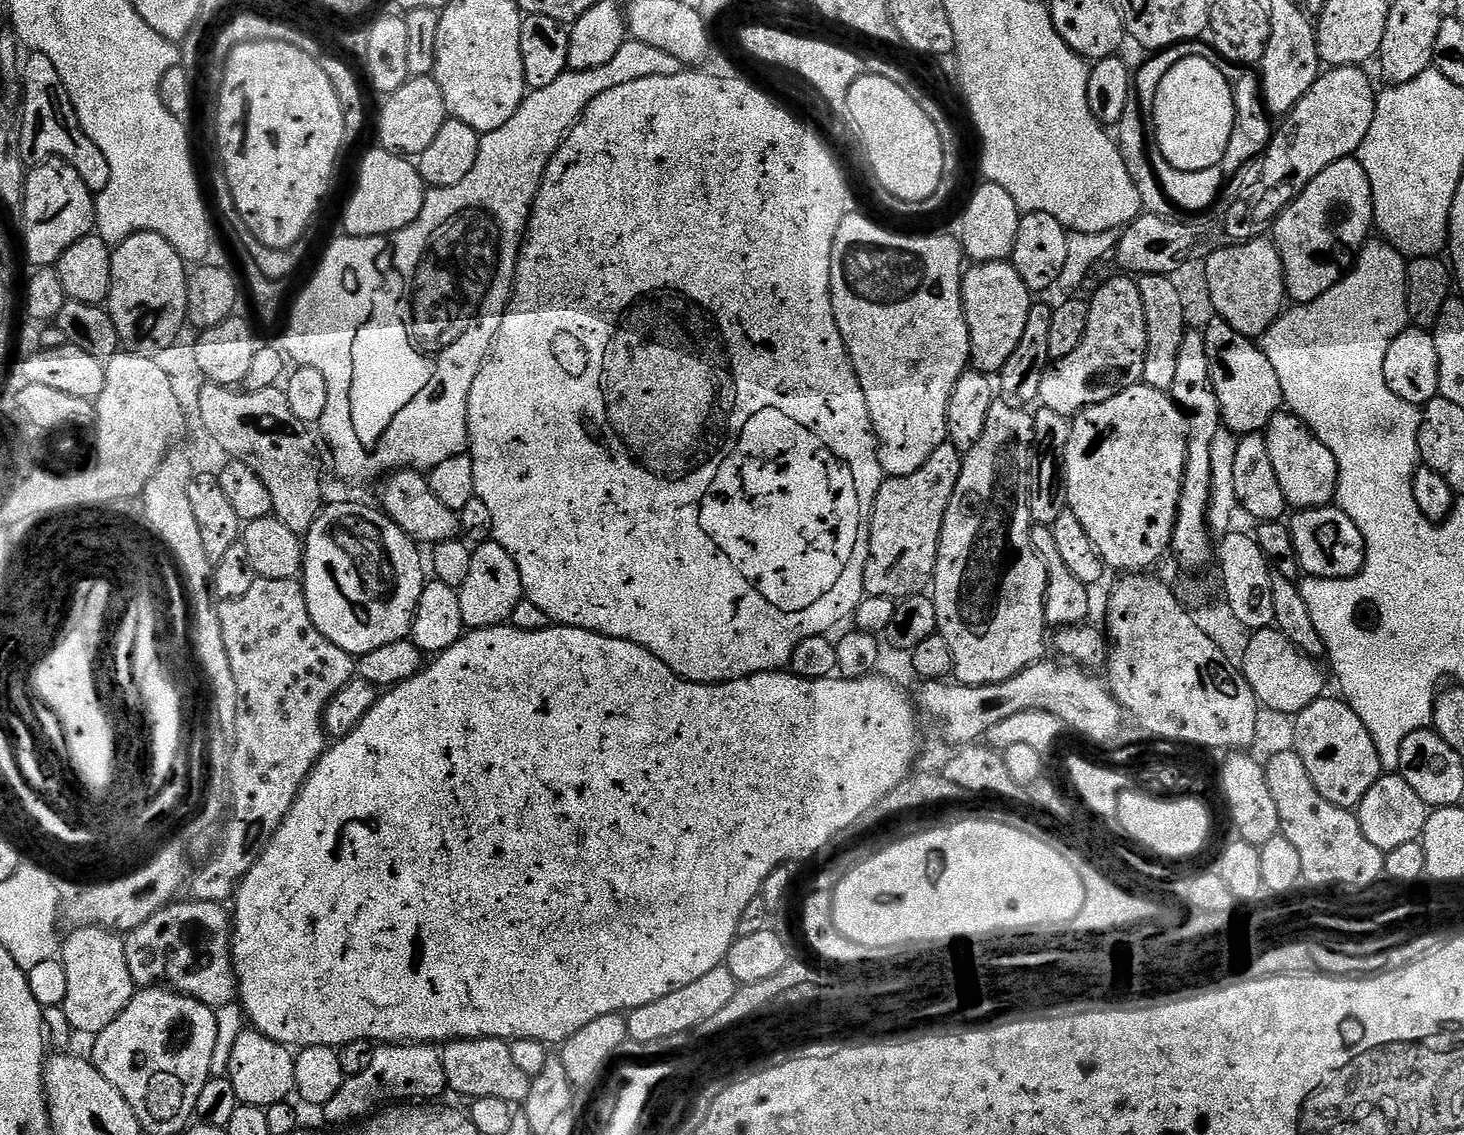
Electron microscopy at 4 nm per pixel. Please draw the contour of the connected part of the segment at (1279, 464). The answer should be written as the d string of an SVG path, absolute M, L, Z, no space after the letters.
M1290 410L1283 411L1271 413L1263 435L1270 462L1274 462L1274 474L1278 474L1278 483L1282 486L1282 494L1286 494L1286 502L1296 510L1329 507L1336 500L1336 483L1338 482L1338 466L1334 454L1313 436L1296 415Z

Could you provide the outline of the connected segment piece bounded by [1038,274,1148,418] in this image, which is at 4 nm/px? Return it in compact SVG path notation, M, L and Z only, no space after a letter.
M1116 274L1093 296L1088 306L1088 321L1082 342L1074 354L1055 361L1040 383L1039 403L1060 416L1075 417L1092 404L1106 402L1124 388L1144 379L1144 359L1148 345L1146 314L1140 285L1131 275Z

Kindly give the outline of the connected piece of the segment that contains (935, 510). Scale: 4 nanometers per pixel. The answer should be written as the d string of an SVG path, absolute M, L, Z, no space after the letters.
M946 442L926 458L926 462L909 476L890 476L881 483L872 507L870 538L868 539L868 561L864 567L864 591L869 596L903 598L923 593L931 585L936 569L938 546L942 534L942 522L946 518L946 506L958 486L958 474L962 474L964 461L961 449Z

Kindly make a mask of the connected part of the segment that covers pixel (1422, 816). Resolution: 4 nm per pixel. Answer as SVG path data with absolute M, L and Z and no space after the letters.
M1382 774L1374 786L1366 790L1355 814L1356 821L1362 826L1362 834L1366 834L1366 842L1387 854L1390 850L1398 850L1398 846L1406 846L1406 842L1420 839L1429 811L1428 804L1414 794L1410 782L1403 780L1399 774Z

